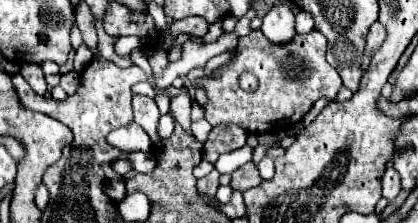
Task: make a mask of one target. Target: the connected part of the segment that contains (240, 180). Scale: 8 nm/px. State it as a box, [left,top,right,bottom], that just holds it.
[231,161,263,191]

